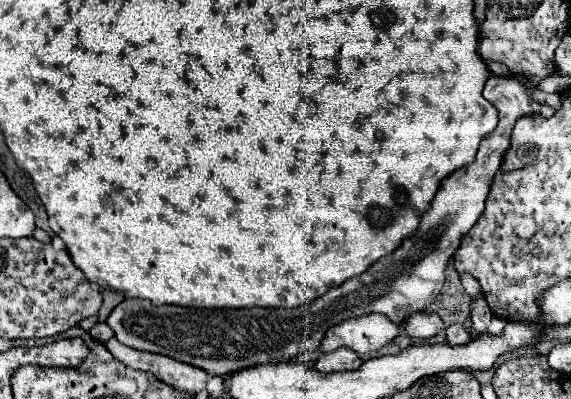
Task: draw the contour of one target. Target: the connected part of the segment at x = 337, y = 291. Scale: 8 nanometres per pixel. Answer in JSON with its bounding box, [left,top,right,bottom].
[108,77,554,379]

